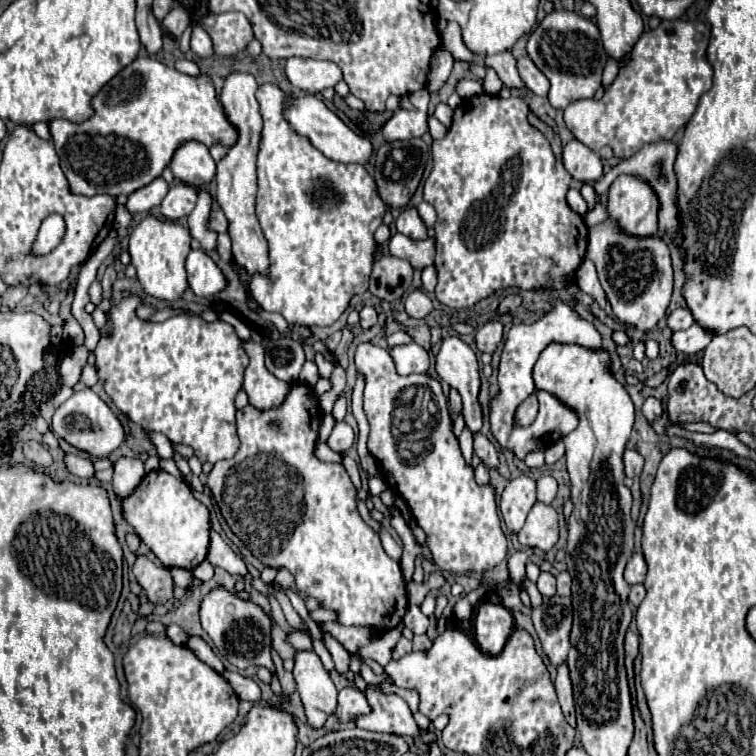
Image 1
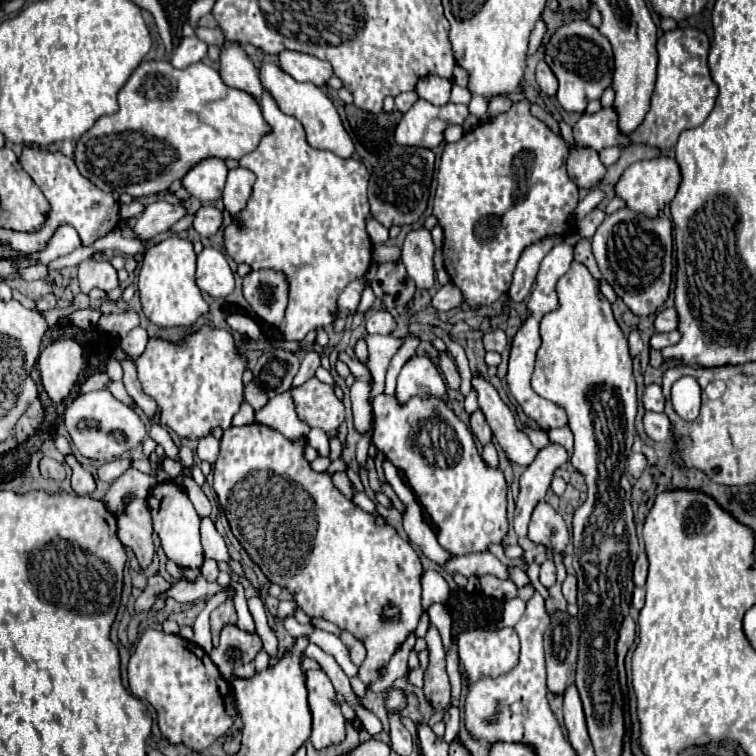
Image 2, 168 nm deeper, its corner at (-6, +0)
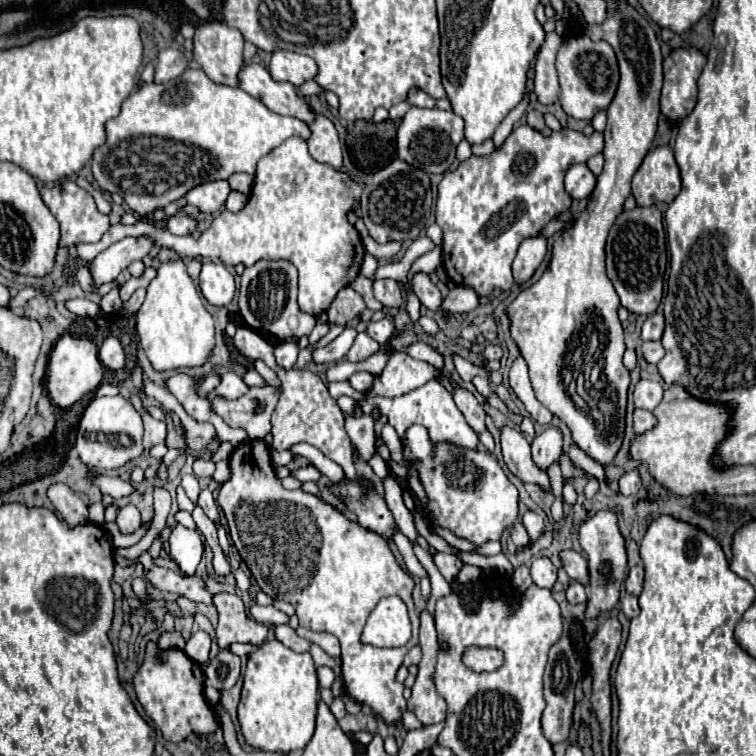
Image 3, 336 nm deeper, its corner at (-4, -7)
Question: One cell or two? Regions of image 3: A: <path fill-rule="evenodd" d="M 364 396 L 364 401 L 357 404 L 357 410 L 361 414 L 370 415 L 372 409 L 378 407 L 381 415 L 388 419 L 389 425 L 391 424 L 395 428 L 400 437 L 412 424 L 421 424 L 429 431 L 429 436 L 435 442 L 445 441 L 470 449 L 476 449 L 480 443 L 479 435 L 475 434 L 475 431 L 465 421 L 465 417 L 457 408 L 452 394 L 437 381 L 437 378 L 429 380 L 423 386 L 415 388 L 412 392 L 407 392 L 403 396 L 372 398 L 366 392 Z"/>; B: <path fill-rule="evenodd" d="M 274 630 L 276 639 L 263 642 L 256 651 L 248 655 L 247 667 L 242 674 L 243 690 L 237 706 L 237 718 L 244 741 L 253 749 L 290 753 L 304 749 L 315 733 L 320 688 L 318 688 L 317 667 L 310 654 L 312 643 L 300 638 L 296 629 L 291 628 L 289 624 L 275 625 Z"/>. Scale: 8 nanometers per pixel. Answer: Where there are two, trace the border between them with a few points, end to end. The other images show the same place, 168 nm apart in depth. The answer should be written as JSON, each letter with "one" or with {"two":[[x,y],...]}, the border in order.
{"A":"one","B":{"two":[[275,639],[278,639],[297,652],[309,653]]}}

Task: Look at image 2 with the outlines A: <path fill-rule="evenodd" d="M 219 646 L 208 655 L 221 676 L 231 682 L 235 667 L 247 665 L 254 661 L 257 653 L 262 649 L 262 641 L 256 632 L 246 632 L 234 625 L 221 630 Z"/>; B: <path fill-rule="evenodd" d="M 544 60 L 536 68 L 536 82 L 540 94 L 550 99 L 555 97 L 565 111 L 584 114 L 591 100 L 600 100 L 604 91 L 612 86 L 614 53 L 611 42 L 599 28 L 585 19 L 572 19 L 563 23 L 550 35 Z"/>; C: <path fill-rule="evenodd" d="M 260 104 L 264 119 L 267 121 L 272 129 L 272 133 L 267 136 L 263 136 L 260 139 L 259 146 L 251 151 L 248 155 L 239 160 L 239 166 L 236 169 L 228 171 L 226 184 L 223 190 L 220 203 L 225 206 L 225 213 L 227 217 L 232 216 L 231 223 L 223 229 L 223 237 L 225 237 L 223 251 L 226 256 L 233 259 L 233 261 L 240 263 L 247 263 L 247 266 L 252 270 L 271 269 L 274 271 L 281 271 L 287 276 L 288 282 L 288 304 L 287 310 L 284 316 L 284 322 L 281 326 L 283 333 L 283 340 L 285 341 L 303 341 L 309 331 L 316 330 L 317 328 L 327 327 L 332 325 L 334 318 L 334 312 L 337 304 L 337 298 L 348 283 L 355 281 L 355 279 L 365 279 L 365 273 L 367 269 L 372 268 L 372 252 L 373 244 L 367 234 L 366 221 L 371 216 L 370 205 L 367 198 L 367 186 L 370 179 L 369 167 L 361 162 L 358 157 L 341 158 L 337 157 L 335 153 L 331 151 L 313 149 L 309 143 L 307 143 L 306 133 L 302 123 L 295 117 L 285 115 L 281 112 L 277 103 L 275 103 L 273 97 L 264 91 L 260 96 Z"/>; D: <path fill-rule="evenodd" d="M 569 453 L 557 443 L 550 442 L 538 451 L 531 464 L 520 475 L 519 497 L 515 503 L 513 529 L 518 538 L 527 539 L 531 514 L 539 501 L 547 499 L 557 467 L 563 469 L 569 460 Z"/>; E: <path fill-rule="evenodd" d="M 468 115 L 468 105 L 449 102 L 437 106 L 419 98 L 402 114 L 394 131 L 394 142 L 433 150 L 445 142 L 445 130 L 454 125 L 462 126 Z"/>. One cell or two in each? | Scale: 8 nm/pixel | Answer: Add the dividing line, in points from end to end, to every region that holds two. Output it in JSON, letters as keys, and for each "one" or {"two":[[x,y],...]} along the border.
{"A":"one","B":{"two":[[545,60],[557,82],[555,96]]},"C":{"two":[[239,166],[248,168],[254,174],[254,182],[245,206],[232,216]]},"D":"one","E":"one"}

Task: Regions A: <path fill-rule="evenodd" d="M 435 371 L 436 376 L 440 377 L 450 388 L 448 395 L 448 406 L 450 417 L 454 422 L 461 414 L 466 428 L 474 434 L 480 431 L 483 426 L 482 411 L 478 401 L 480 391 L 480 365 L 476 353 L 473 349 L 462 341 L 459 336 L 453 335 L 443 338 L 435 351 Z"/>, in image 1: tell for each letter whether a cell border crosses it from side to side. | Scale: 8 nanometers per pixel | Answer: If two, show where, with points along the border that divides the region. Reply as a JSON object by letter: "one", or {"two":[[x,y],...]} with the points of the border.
{"A":{"two":[[450,388],[452,387],[460,397],[462,414]]}}

